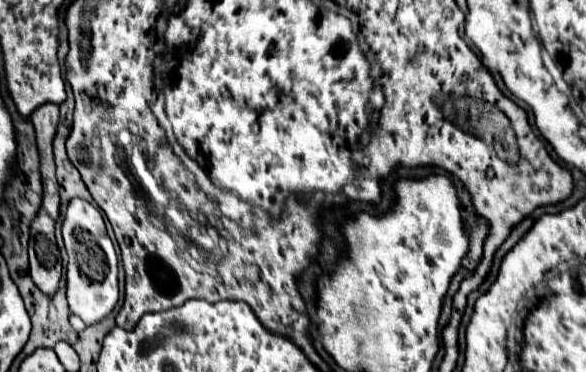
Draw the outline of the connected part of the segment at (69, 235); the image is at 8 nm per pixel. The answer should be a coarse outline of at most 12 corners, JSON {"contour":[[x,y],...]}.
{"contour":[[70,200],[66,298],[88,326],[118,302],[118,256],[100,210]]}

